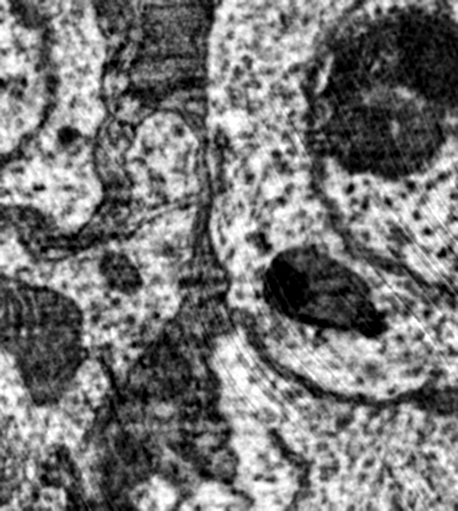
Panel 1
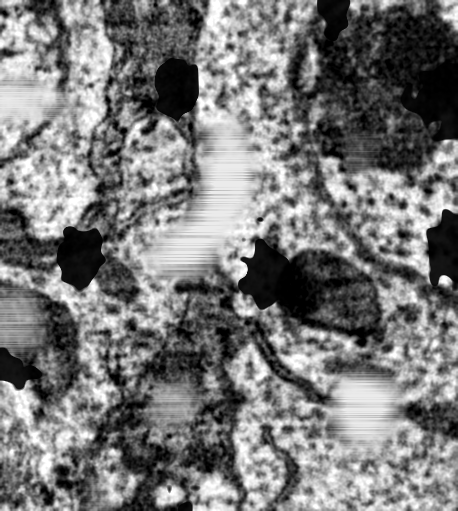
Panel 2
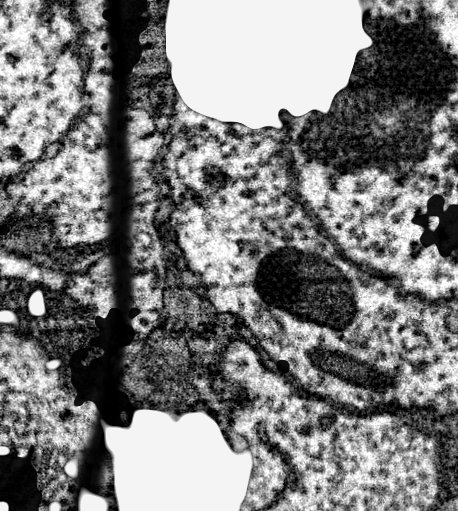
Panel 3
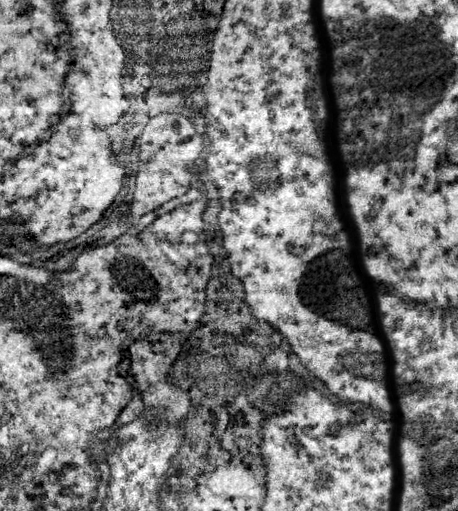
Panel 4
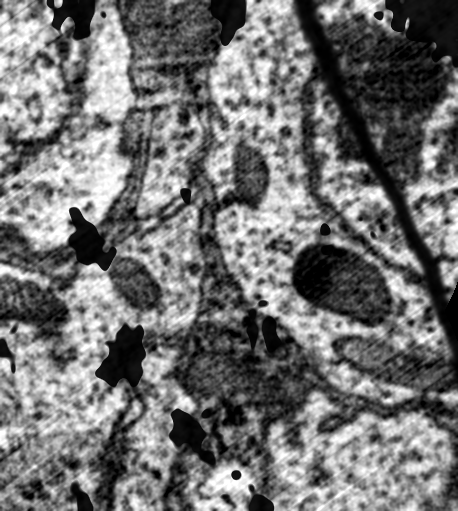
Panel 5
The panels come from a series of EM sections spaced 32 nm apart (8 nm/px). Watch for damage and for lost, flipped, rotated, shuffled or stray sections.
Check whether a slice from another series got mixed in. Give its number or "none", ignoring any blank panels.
none

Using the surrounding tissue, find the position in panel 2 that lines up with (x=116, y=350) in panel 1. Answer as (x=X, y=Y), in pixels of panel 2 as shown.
(x=119, y=355)

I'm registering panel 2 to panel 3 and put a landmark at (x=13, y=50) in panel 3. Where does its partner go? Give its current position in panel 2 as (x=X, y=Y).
(x=6, y=47)

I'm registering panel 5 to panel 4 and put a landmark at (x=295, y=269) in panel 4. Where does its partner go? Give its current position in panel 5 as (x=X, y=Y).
(x=285, y=262)

